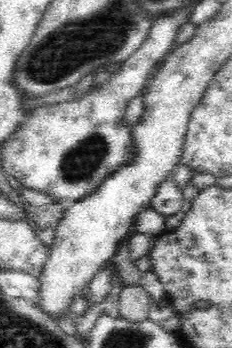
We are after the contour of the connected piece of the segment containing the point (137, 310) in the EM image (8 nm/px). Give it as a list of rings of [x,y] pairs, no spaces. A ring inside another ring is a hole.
[[[126,285],[119,294],[119,312],[128,322],[144,322],[149,319],[150,307],[153,300],[140,285]]]

